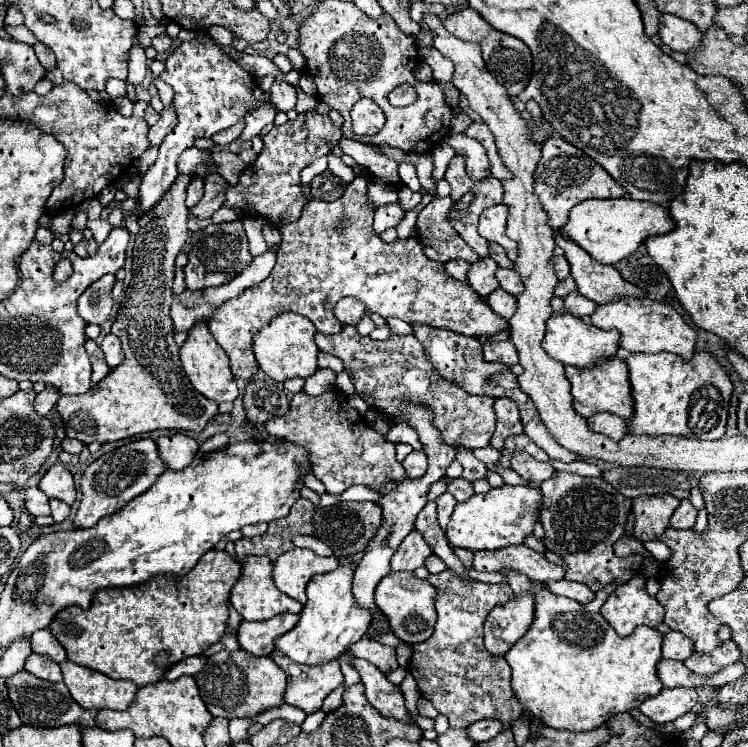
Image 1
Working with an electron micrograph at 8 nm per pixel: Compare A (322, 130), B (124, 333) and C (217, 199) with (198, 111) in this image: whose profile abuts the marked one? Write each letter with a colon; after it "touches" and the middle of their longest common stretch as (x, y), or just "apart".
A: apart
B: touches (161, 197)
C: apart

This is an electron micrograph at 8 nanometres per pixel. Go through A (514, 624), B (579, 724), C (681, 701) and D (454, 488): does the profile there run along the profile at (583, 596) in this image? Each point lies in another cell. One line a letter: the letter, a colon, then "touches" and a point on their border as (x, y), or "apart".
A: apart
B: touches (563, 595)
C: apart
D: apart

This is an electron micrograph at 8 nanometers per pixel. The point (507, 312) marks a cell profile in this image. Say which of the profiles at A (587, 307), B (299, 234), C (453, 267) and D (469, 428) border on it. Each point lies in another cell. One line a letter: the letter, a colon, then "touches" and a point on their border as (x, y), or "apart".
A: apart
B: touches (494, 311)
C: apart
D: apart

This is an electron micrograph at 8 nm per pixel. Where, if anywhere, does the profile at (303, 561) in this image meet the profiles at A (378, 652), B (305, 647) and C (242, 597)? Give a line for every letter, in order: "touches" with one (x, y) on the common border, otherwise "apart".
A: apart
B: touches (318, 574)
C: touches (282, 591)

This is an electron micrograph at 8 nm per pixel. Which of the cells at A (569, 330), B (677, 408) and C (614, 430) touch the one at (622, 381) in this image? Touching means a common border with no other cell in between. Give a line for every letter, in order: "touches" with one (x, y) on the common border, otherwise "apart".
A: touches (589, 368)
B: touches (630, 389)
C: touches (608, 412)

